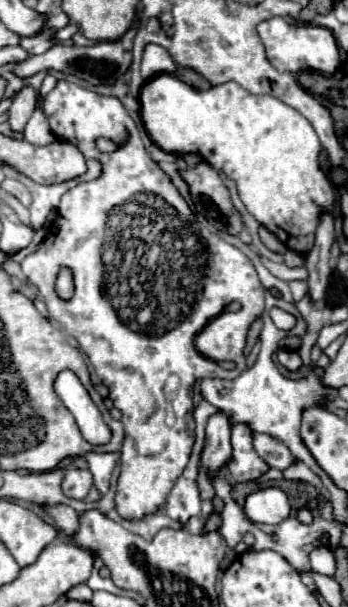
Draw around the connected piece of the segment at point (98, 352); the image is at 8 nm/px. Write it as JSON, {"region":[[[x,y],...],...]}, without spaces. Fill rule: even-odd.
{"region":[[[58,81],[58,85],[46,95],[42,109],[48,117],[54,135],[64,137],[72,145],[78,145],[78,149],[82,149],[86,159],[90,157],[98,159],[104,171],[102,177],[98,177],[96,181],[80,183],[62,197],[58,215],[52,221],[46,239],[42,241],[36,253],[24,257],[22,271],[28,277],[28,281],[34,283],[42,293],[50,319],[54,319],[64,333],[68,333],[80,343],[80,349],[90,359],[96,375],[108,387],[114,407],[122,411],[122,425],[126,437],[122,445],[122,473],[116,487],[116,509],[128,521],[142,519],[144,515],[156,513],[160,509],[160,505],[166,501],[170,489],[174,487],[176,479],[182,475],[188,463],[194,445],[194,417],[192,417],[194,381],[198,377],[234,379],[232,375],[236,373],[236,369],[232,371],[220,369],[216,361],[202,357],[202,353],[198,353],[192,341],[196,339],[200,329],[206,327],[210,319],[218,317],[224,311],[226,305],[230,305],[232,301],[239,301],[240,304],[241,301],[248,303],[250,299],[254,303],[256,295],[264,295],[264,287],[256,275],[252,261],[240,249],[228,245],[218,235],[212,235],[206,227],[202,227],[194,219],[188,203],[182,199],[178,189],[170,183],[164,171],[146,153],[136,123],[116,97],[104,97],[80,85]],[[126,135],[130,135],[130,141],[114,153],[102,153],[96,147],[98,137],[124,141]],[[62,265],[70,267],[76,279],[76,293],[70,301],[58,299],[54,291],[54,281]]]}

